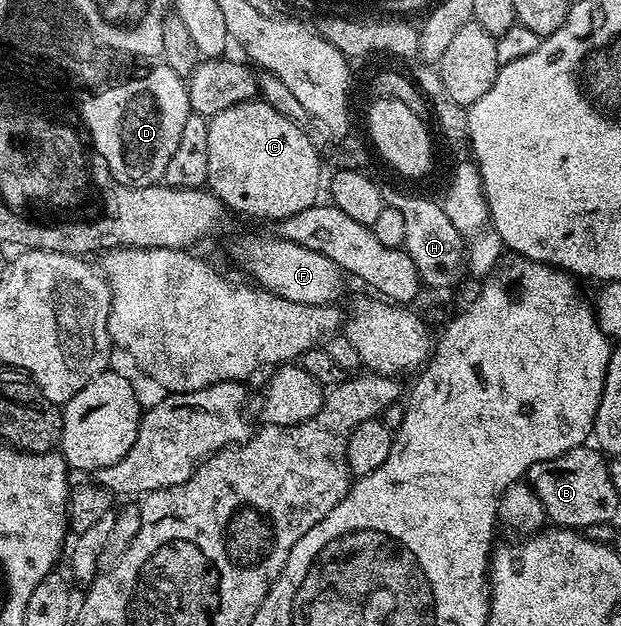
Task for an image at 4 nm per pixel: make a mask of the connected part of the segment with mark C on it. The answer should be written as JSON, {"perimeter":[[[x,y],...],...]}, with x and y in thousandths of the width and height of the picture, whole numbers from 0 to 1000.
{"perimeter":[[[420,157],[375,166],[367,169],[367,176],[354,176],[354,182],[337,187],[332,294],[372,340],[391,339],[415,351],[446,355],[470,342],[483,342],[483,335],[496,335],[515,319],[512,299],[522,294],[519,256],[520,251],[498,225],[496,212]]]}

